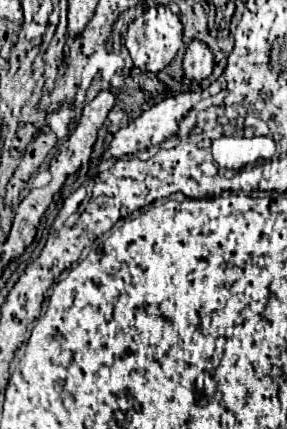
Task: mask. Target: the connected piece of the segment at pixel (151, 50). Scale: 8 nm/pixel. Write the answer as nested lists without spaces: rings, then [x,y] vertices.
[[[153,6],[147,8],[139,18],[135,18],[125,34],[125,46],[133,58],[133,64],[141,70],[141,72],[161,72],[177,54],[177,50],[181,48],[181,22],[179,16],[173,14],[167,6]]]

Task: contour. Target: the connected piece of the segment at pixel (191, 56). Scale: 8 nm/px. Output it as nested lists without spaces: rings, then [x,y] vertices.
[[[193,40],[187,46],[185,58],[183,58],[183,72],[185,72],[185,76],[189,80],[201,82],[201,80],[211,76],[213,66],[215,66],[215,58],[213,58],[211,48],[207,44],[203,44],[201,40]]]

